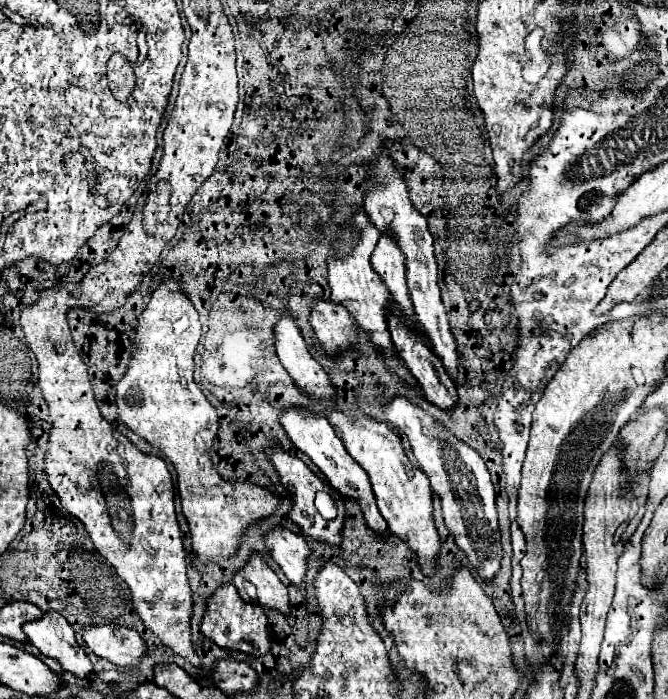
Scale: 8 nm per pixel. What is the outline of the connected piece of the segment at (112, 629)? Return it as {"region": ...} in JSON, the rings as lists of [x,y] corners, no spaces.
{"region":[[[95,625],[95,627],[85,627],[83,629],[83,639],[87,647],[101,659],[107,659],[115,667],[139,667],[141,657],[147,655],[147,645],[139,637],[135,629],[127,627],[117,627],[117,625]]]}

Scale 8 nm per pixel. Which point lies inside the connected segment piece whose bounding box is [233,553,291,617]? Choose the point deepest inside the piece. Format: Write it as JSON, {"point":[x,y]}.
{"point":[256,583]}

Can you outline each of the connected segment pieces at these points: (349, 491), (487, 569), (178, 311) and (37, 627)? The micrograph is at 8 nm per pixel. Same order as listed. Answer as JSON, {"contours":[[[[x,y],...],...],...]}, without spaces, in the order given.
{"contours":[[[[289,409],[281,413],[281,423],[289,435],[289,439],[293,441],[293,445],[303,451],[307,457],[311,457],[311,461],[321,469],[321,473],[325,475],[327,483],[331,489],[335,489],[343,499],[351,499],[361,507],[361,513],[365,517],[365,523],[371,531],[379,533],[379,535],[387,535],[387,523],[381,517],[381,513],[377,511],[375,505],[375,497],[369,485],[369,479],[365,475],[365,471],[361,469],[361,465],[345,451],[343,441],[337,437],[335,429],[331,427],[331,423],[325,417],[315,417],[315,415],[307,415],[301,409]]],[[[405,397],[393,399],[385,407],[385,415],[389,425],[399,427],[407,435],[413,455],[431,483],[431,491],[441,499],[443,521],[451,531],[457,547],[467,555],[467,561],[477,569],[479,577],[485,583],[491,583],[501,567],[503,547],[497,521],[495,491],[485,461],[479,457],[477,451],[461,443],[457,437],[445,431],[443,425],[437,425]]],[[[165,277],[163,283],[151,295],[149,305],[139,319],[135,351],[133,351],[129,369],[125,377],[117,383],[117,415],[119,415],[117,421],[123,423],[127,429],[135,431],[139,437],[143,437],[155,449],[159,449],[173,463],[177,473],[179,493],[181,493],[181,513],[189,523],[193,551],[197,553],[203,565],[209,565],[209,563],[223,563],[225,559],[231,559],[239,549],[239,539],[243,531],[251,523],[273,517],[277,507],[281,505],[281,499],[265,487],[255,487],[249,483],[239,483],[237,487],[233,487],[215,471],[209,451],[219,431],[219,415],[213,409],[213,405],[205,399],[197,383],[193,381],[193,357],[197,351],[199,337],[201,337],[201,321],[199,321],[197,309],[185,295],[179,279]]],[[[43,613],[43,619],[25,623],[23,627],[29,641],[47,657],[55,659],[63,671],[83,679],[93,673],[93,663],[75,641],[71,625],[57,613]]]]}

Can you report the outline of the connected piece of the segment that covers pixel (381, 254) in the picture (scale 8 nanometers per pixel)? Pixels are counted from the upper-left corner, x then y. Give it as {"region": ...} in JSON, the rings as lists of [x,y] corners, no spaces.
{"region":[[[381,237],[373,255],[371,265],[375,273],[381,277],[381,283],[387,285],[399,313],[405,317],[405,321],[415,323],[415,311],[413,303],[409,299],[409,289],[405,283],[405,257],[401,251],[397,251],[397,243],[391,243],[389,237]]]}

